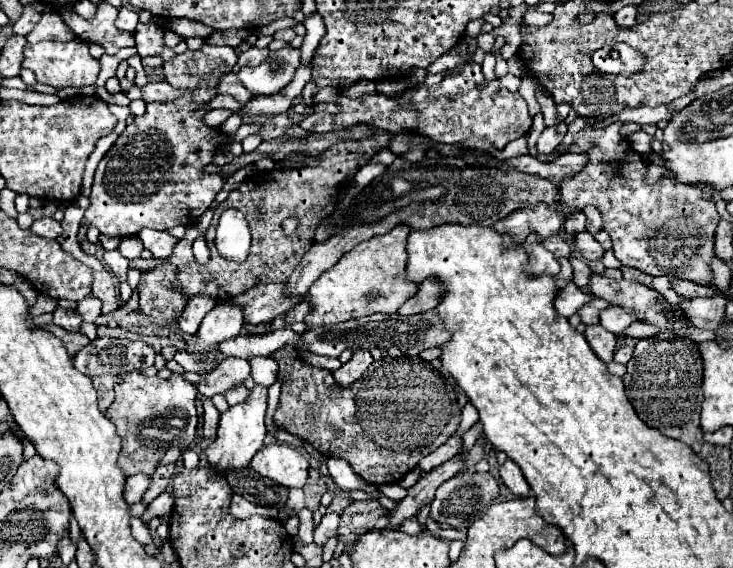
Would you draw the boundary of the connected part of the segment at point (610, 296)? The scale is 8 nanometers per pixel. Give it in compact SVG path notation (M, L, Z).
M593 273L589 279L589 291L595 297L601 297L613 305L625 307L625 309L637 309L637 317L641 321L655 323L661 331L671 329L671 323L663 315L663 307L659 305L659 293L637 283L637 281L615 281L605 275Z

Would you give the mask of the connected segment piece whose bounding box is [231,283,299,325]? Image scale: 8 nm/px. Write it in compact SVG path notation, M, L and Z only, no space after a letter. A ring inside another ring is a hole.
M269 283L267 287L253 287L247 293L231 299L231 303L241 307L245 323L251 325L269 323L275 317L285 315L297 301L299 299L293 299L281 285L275 283Z

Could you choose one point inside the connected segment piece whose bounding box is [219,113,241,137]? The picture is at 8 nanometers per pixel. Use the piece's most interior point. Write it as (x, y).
(232, 124)

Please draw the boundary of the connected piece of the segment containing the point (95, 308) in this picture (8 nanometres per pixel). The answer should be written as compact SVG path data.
M87 295L77 303L77 311L87 323L95 323L95 319L101 315L101 299Z

